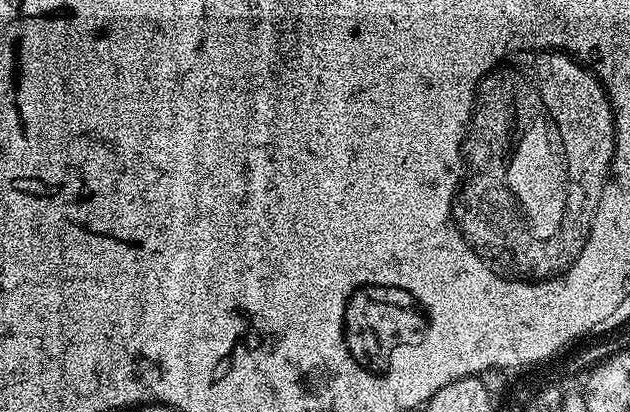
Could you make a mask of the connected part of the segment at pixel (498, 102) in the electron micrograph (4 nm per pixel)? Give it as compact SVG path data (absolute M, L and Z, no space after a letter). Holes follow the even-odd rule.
M538 50L518 52L504 62L489 64L489 68L477 76L473 100L469 100L469 117L465 128L461 128L461 144L457 144L457 184L453 184L447 222L458 234L461 245L473 256L479 255L485 272L498 274L501 269L521 278L523 270L541 272L541 266L535 270L535 256L541 252L533 240L541 238L541 232L553 232L557 228L559 220L555 220L555 210L593 208L593 204L597 204L597 192L601 192L601 184L608 180L611 171L614 139L609 97L596 76L572 56L556 50ZM523 212L533 212L533 222L531 226L527 222L525 234Z

